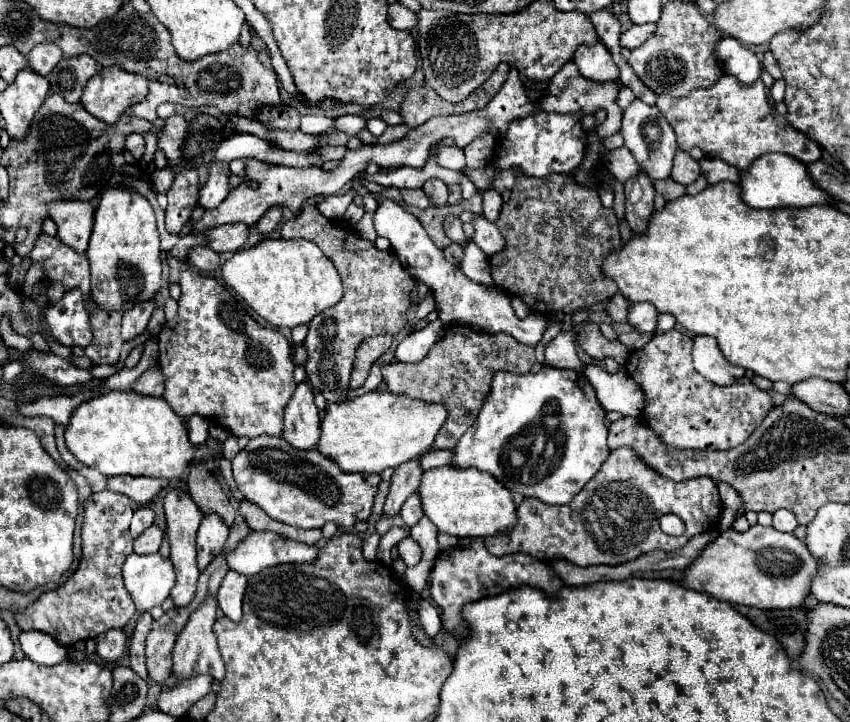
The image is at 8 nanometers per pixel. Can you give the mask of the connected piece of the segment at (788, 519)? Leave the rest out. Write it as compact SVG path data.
M778 510L774 512L774 528L780 532L794 532L794 528L798 526L796 516L790 510Z

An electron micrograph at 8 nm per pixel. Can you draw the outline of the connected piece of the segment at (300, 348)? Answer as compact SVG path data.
M294 344L292 350L290 350L290 358L296 366L304 366L306 364L306 358L308 358L308 352L304 348L304 344Z

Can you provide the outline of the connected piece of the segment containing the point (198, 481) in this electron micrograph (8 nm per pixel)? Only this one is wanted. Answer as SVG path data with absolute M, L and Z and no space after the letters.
M192 464L190 478L188 478L188 492L202 514L218 514L224 524L234 526L236 508L232 506L230 498L224 494L220 480L216 476L206 474L202 464Z

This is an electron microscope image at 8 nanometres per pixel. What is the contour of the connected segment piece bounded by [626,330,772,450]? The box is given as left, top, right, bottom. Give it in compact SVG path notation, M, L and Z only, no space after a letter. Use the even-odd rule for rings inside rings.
M668 330L654 336L642 350L630 354L628 374L646 394L644 422L660 434L662 442L692 450L730 450L742 444L772 408L768 392L750 384L748 378L730 386L718 386L692 366L692 338Z

